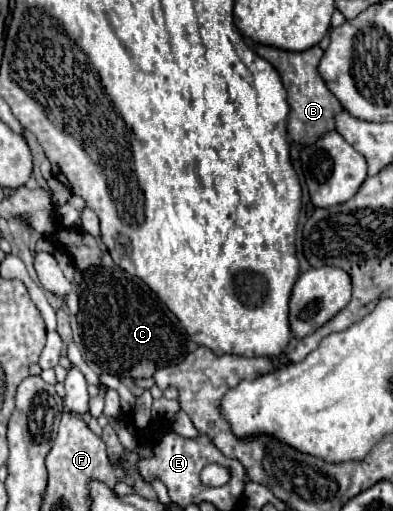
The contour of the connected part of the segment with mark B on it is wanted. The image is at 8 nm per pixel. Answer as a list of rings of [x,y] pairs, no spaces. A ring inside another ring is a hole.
[[[253,46],[255,52],[265,58],[281,76],[281,82],[287,90],[287,102],[289,102],[289,136],[297,144],[313,144],[317,138],[321,138],[327,132],[335,130],[335,116],[341,110],[341,104],[331,94],[331,90],[325,86],[317,66],[321,62],[323,50],[319,46],[313,46],[305,52],[285,52],[271,46]]]

